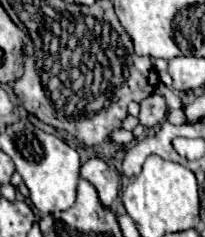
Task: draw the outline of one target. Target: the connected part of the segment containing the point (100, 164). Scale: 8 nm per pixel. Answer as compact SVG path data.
M90 159L82 165L80 175L96 187L104 207L110 207L114 203L120 189L120 173L114 167L106 165L102 159Z

